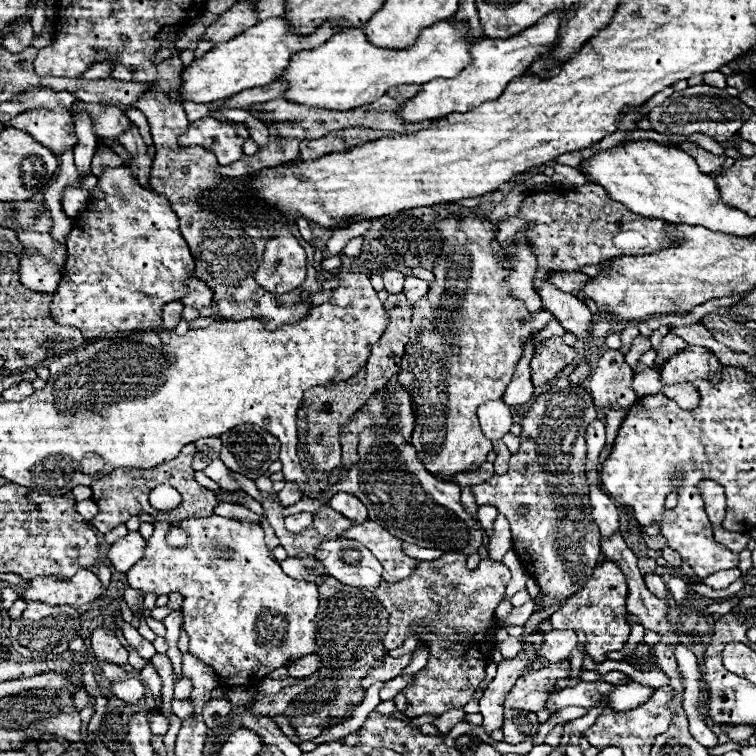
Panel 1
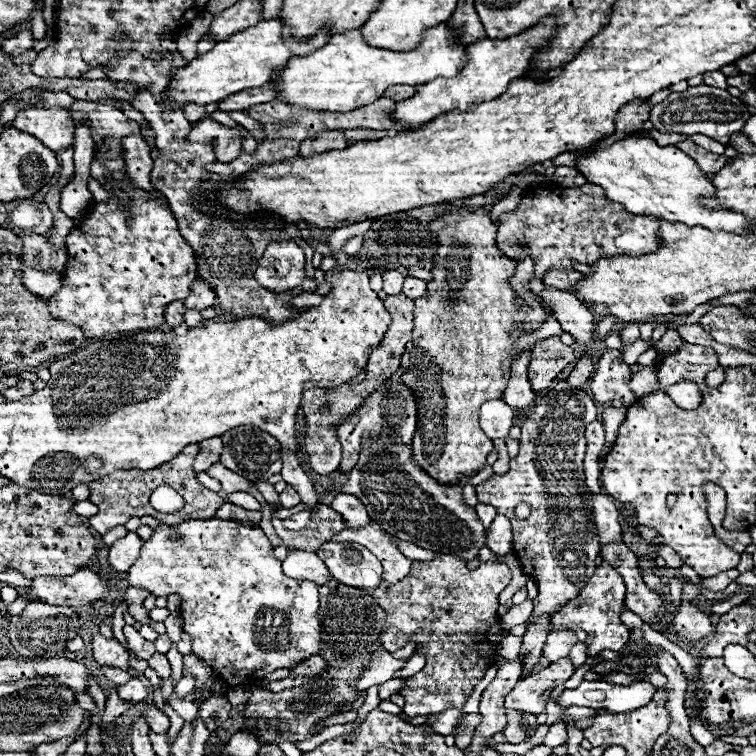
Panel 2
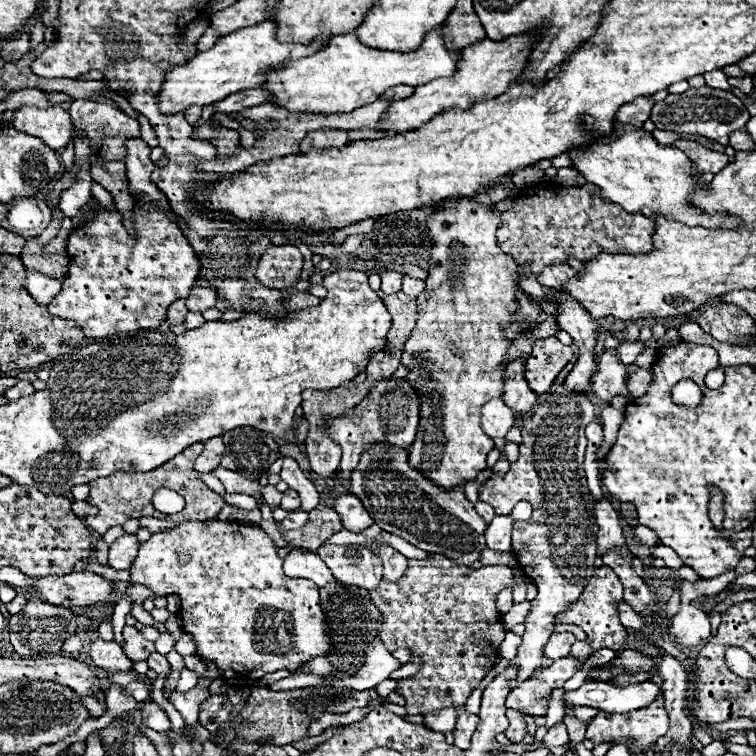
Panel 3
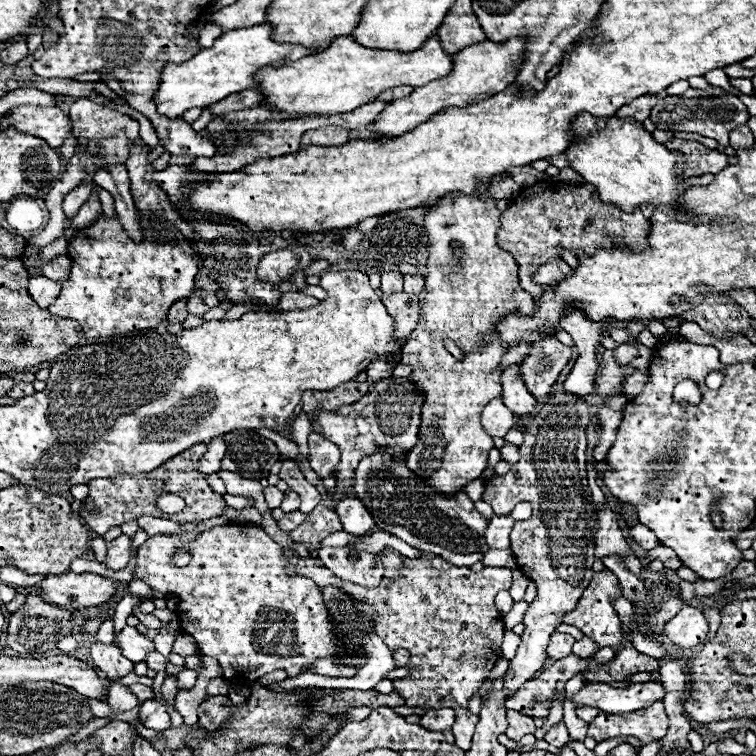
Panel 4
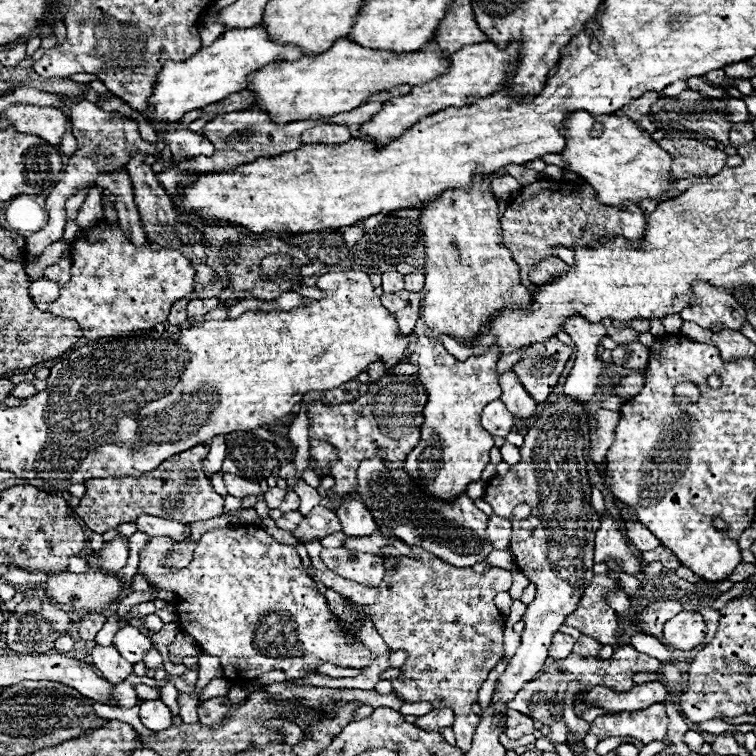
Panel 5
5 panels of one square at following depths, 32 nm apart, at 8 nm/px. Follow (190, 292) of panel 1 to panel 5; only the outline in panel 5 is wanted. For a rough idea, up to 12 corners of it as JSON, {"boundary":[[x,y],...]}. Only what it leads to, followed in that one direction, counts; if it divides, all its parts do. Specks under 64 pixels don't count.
{"boundary":[[192,298],[188,316],[204,320],[204,316],[220,306],[218,298]]}

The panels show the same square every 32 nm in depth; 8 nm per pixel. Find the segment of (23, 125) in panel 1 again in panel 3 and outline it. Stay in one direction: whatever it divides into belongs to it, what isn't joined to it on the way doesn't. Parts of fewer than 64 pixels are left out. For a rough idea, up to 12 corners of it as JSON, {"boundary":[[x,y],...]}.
{"boundary":[[22,106],[8,126],[40,138],[52,150],[74,140],[60,106]]}

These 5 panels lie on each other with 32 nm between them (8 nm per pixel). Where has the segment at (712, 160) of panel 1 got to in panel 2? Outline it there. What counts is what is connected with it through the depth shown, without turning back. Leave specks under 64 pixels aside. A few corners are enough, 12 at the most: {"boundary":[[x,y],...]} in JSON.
{"boundary":[[678,142],[676,148],[694,158],[704,174],[720,172],[728,160],[724,154],[700,148],[698,144]]}

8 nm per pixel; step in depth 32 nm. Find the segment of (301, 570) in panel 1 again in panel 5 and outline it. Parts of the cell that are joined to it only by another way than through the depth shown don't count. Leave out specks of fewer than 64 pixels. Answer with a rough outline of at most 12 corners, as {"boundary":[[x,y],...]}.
{"boundary":[[422,548],[376,588],[302,568],[360,606],[408,704],[456,712],[472,702],[504,656],[494,596],[512,572],[456,568]]}

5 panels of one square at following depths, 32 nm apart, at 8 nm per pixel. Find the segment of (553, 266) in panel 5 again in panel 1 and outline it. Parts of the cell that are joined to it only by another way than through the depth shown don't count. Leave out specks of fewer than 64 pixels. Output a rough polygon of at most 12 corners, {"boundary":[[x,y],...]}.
{"boundary":[[552,272],[562,292],[578,296],[590,276],[582,272]]}

